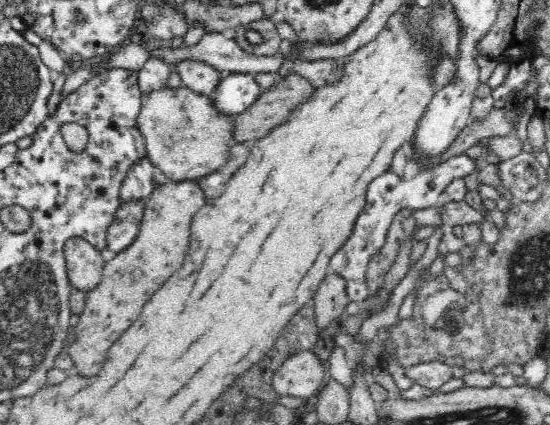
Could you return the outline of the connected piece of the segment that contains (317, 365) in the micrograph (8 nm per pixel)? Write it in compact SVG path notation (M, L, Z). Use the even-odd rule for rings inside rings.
M303 350L285 359L273 372L271 385L274 391L279 395L304 398L316 396L324 386L327 377L327 364L324 361L319 361L313 351Z

